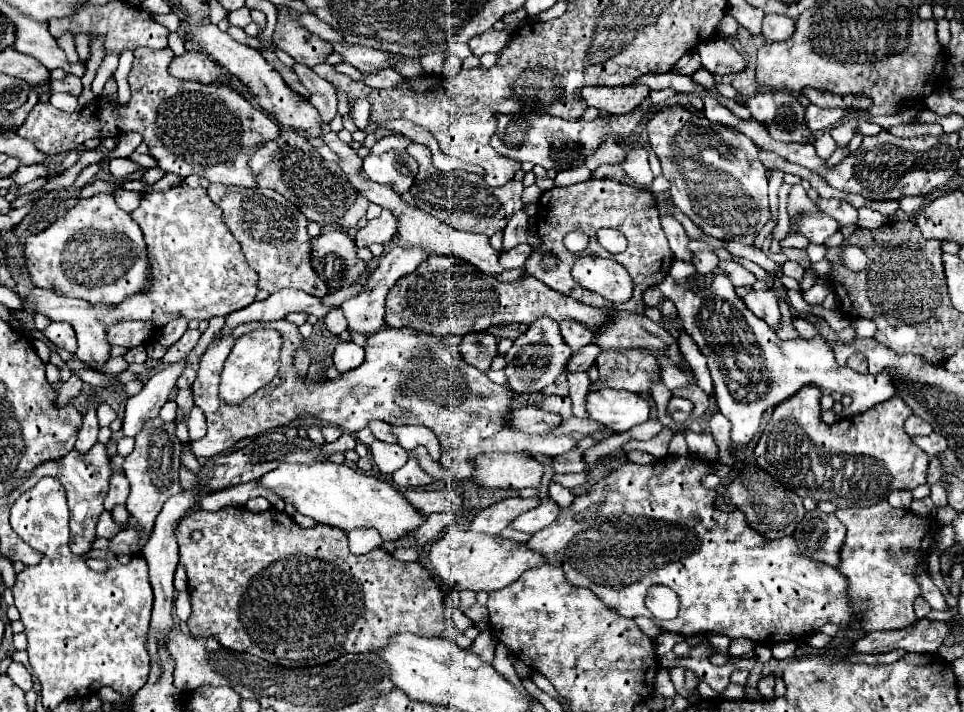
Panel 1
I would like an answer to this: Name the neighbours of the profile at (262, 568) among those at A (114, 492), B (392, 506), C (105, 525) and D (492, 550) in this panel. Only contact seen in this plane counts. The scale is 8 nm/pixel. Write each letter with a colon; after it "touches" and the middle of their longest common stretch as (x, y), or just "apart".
A: apart
B: touches (333, 526)
C: apart
D: touches (432, 573)

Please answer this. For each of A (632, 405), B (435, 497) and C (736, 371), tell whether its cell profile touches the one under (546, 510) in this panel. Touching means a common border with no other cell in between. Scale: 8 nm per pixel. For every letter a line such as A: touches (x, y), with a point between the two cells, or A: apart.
A: apart
B: apart
C: apart

